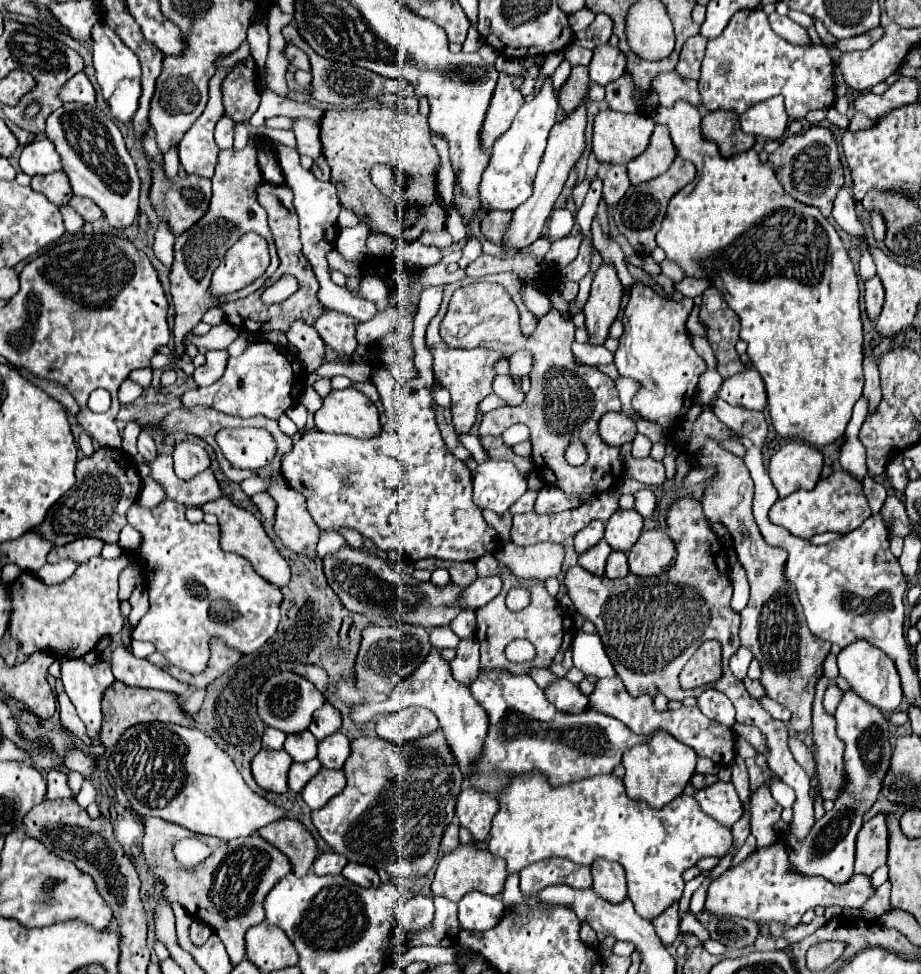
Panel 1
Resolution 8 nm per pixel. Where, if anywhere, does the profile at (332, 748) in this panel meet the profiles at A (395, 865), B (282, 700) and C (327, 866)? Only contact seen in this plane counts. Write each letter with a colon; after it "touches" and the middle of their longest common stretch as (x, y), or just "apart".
A: touches (348, 756)
B: apart
C: apart

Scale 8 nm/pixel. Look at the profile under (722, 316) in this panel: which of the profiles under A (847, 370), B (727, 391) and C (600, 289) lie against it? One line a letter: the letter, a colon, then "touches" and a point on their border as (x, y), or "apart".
A: touches (729, 307)
B: touches (736, 374)
C: apart

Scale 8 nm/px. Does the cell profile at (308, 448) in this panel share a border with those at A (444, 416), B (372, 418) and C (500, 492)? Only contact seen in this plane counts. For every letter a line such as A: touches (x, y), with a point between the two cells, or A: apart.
A: touches (444, 440)
B: touches (349, 435)
C: touches (471, 494)

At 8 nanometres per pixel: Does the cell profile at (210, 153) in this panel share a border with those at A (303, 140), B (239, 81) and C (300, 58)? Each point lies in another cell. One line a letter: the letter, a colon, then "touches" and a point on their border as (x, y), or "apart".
A: apart
B: touches (221, 91)
C: apart

